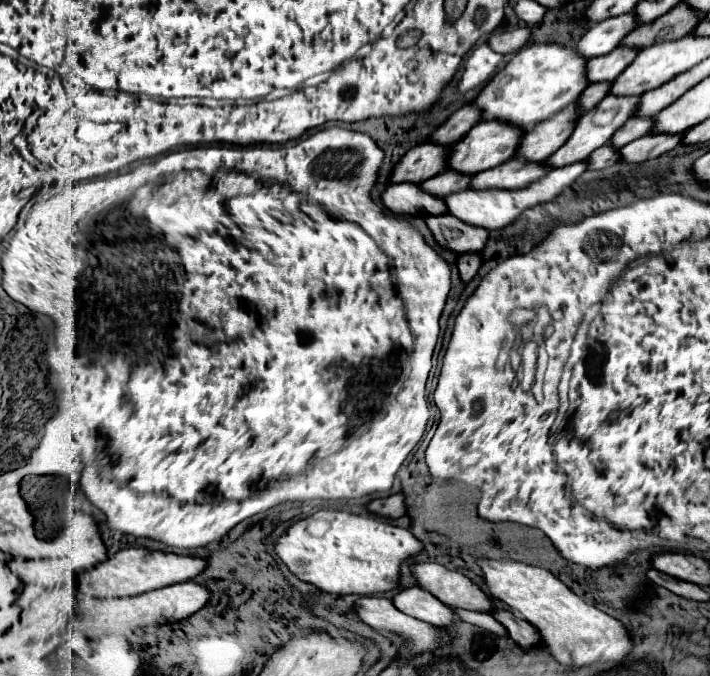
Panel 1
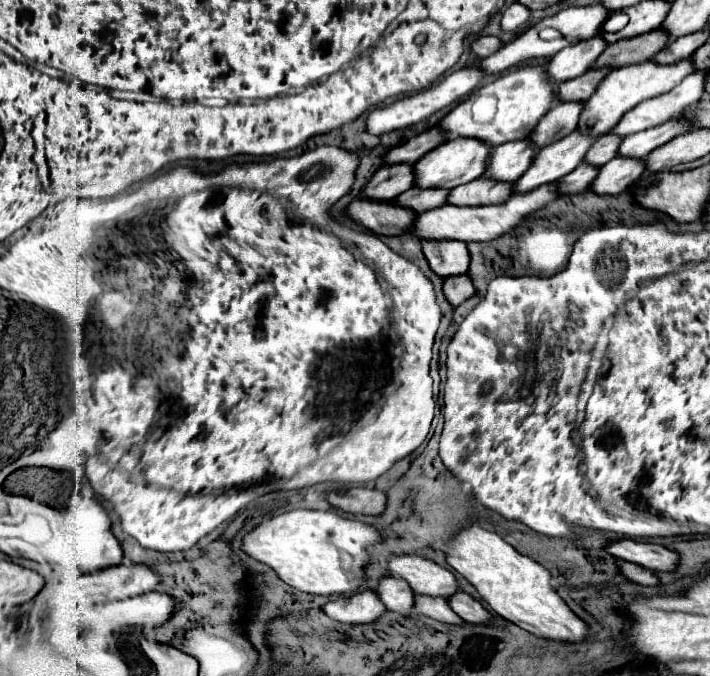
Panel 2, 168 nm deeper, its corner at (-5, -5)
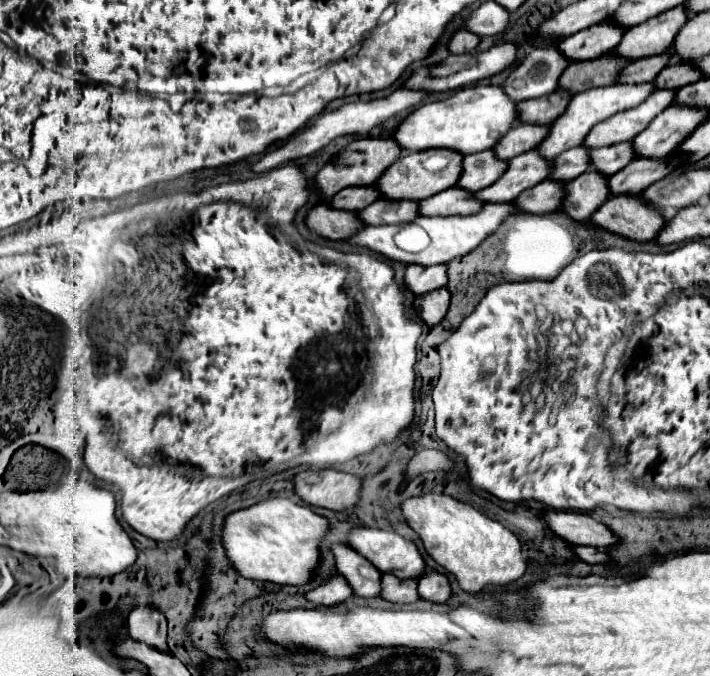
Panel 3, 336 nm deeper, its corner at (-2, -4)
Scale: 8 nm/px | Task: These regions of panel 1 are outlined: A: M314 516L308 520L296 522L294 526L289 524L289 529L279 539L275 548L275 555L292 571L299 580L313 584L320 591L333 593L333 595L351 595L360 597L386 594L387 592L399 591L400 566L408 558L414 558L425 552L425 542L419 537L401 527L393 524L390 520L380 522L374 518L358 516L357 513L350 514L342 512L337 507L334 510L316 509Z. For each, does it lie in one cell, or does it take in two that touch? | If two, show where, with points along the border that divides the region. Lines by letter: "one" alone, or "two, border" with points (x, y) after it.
A: one

